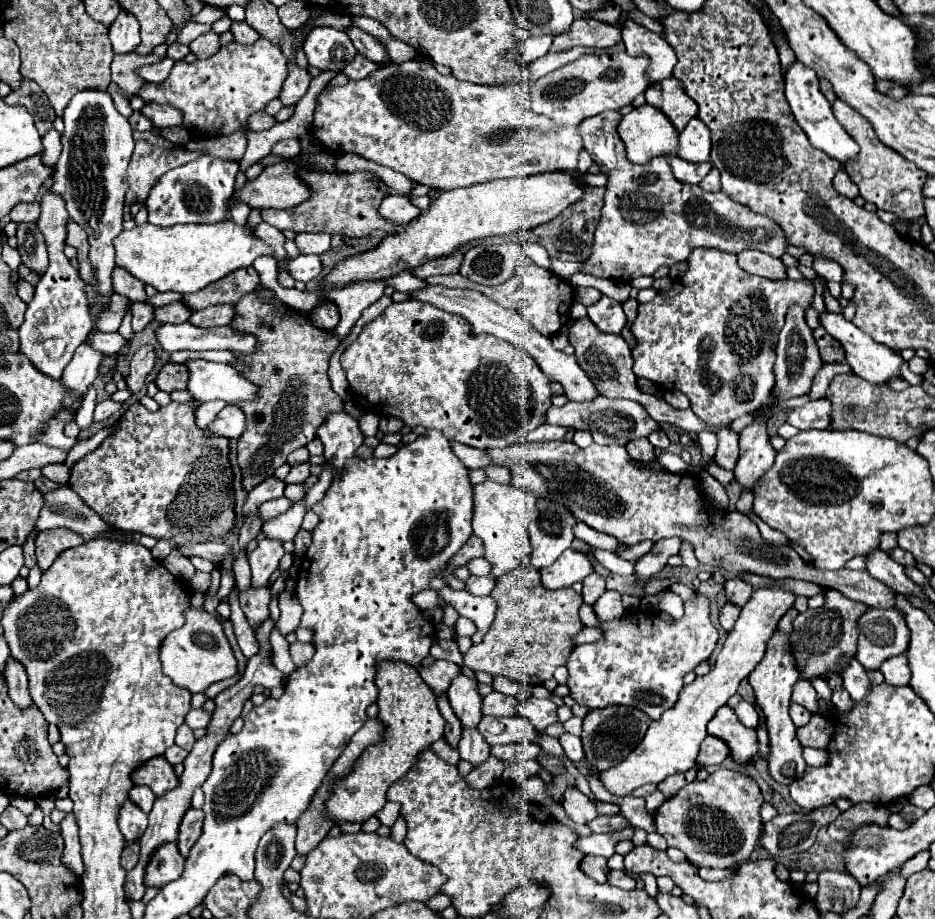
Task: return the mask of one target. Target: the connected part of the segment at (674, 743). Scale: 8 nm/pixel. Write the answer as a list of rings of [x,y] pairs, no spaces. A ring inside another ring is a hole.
[[[783,587],[755,589],[747,605],[741,609],[741,615],[733,631],[725,639],[723,649],[717,655],[715,667],[709,671],[709,675],[697,677],[691,685],[685,685],[683,691],[679,693],[679,701],[671,709],[667,709],[657,721],[649,725],[637,749],[631,751],[621,763],[599,773],[599,779],[609,793],[617,797],[627,797],[645,783],[661,783],[663,779],[675,773],[683,773],[695,767],[699,747],[703,739],[707,737],[707,723],[715,715],[715,709],[725,705],[727,699],[737,693],[741,679],[749,677],[755,665],[763,659],[765,643],[773,635],[775,625],[783,617],[783,613],[793,607],[793,601],[795,601],[795,595]]]

